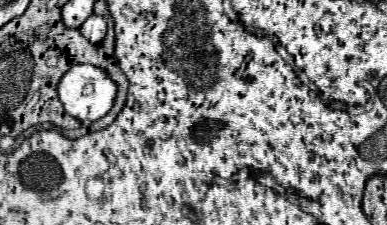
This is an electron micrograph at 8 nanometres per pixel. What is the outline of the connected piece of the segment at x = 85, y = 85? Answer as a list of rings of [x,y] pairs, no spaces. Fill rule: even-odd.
[[[72,65],[62,75],[56,91],[68,115],[80,121],[96,121],[110,111],[116,97],[116,83],[100,67]]]

